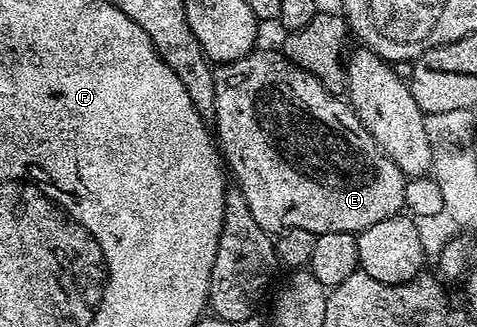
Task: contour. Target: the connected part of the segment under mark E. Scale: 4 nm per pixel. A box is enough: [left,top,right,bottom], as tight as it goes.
[213,49,405,236]

